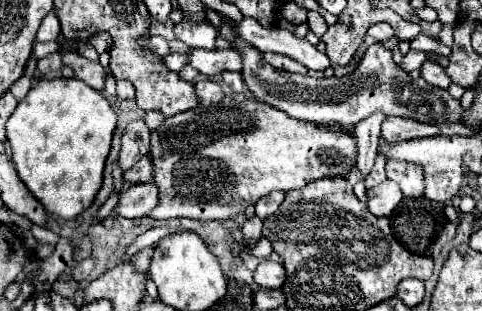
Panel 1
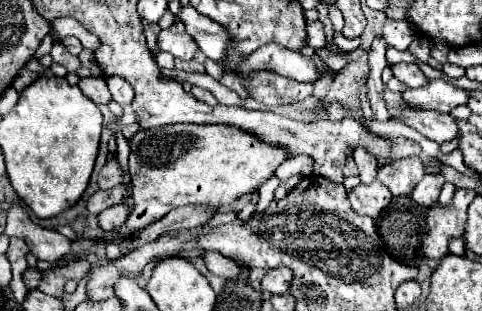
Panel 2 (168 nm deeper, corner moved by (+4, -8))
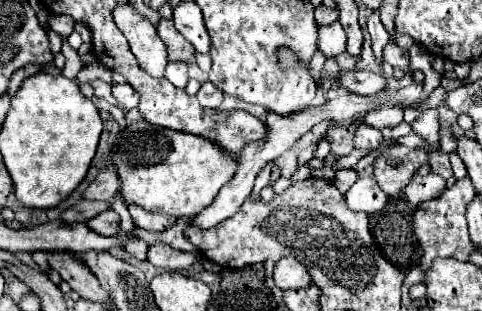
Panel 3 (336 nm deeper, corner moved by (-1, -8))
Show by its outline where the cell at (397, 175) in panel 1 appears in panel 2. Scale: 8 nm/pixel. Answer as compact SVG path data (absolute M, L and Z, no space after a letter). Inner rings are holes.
M417 156L391 160L377 170L377 180L383 182L393 196L407 196L413 190L413 184L423 176L423 162Z

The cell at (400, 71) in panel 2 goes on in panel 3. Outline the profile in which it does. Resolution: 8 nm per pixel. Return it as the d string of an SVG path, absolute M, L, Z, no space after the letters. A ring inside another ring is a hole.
M390 42L384 50L384 62L392 64L394 68L400 68L404 74L412 74L412 68L410 68L410 60L406 56L406 52L402 48L398 48L394 42Z

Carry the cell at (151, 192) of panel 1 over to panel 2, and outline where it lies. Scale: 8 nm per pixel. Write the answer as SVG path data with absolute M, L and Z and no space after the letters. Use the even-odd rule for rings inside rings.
M117 204L117 206L113 206L113 208L107 208L105 212L101 212L101 214L97 216L99 228L101 228L101 230L115 230L115 228L119 228L119 226L125 224L127 216L129 216L129 208L123 206L123 204Z

